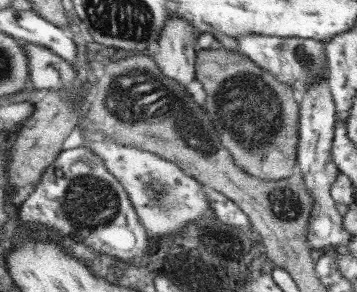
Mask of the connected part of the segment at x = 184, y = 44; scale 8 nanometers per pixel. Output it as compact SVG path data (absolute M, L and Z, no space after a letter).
M169 18L157 40L159 50L153 56L159 72L171 78L187 96L191 96L189 86L195 80L195 50L191 48L191 40L193 34L189 24L181 18Z

